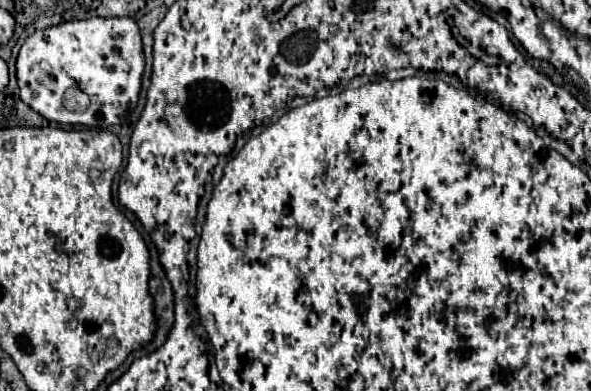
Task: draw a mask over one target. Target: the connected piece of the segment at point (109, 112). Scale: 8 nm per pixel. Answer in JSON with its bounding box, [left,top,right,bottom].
[16,17,144,127]

